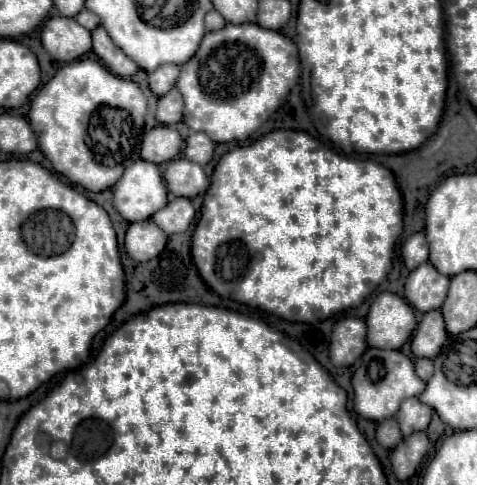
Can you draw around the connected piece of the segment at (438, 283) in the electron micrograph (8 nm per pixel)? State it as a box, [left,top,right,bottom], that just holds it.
[405,263,449,313]

